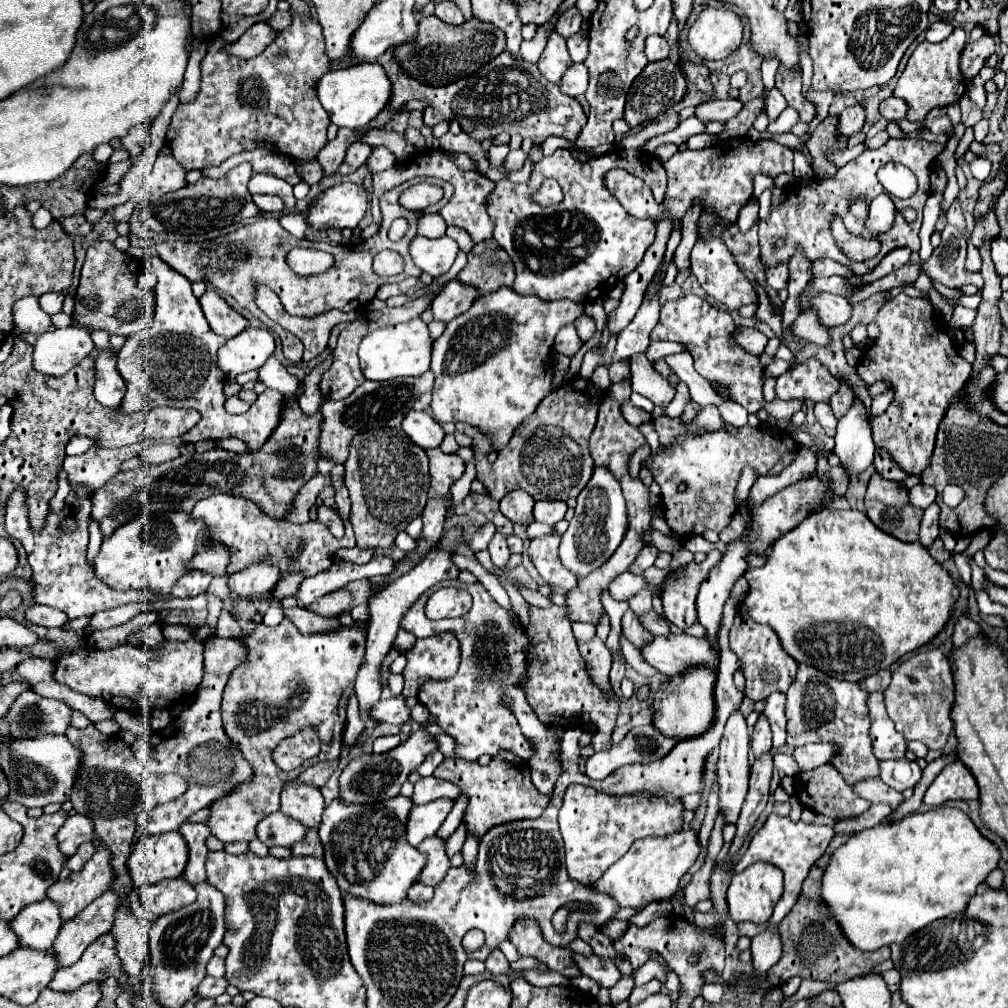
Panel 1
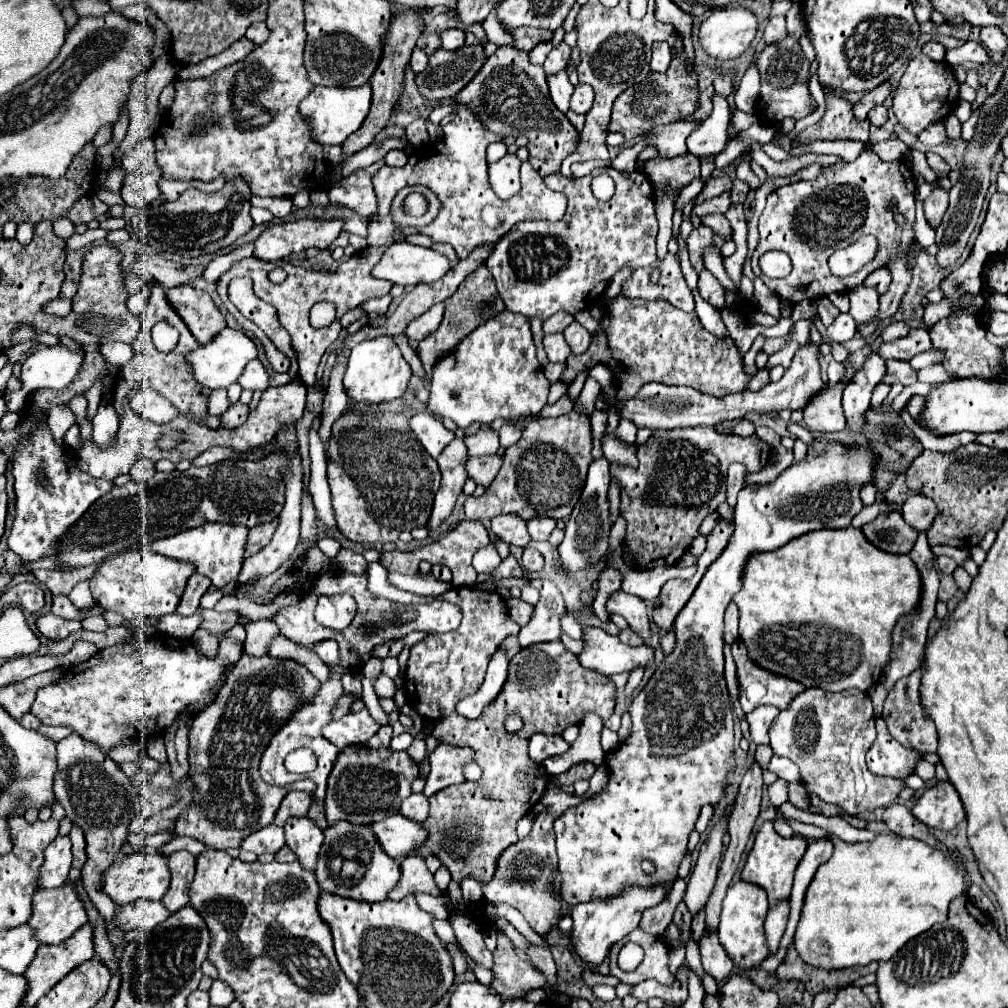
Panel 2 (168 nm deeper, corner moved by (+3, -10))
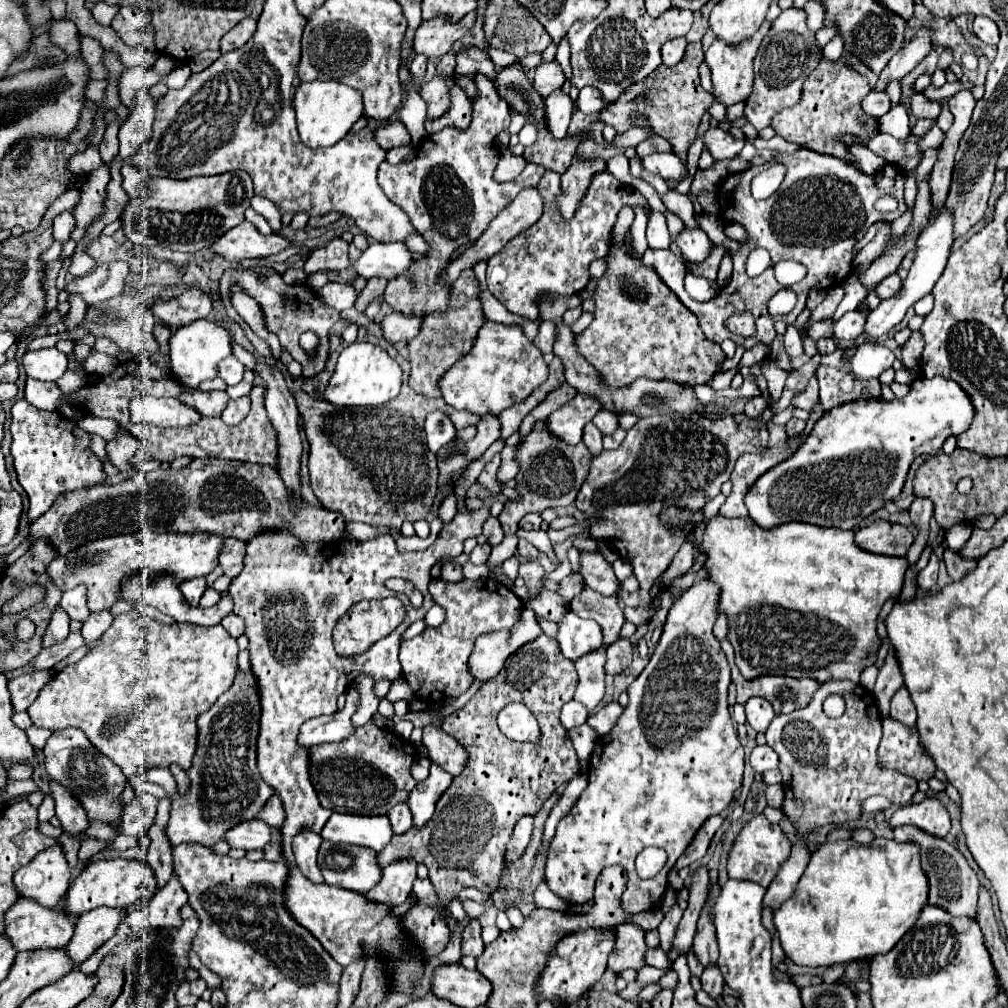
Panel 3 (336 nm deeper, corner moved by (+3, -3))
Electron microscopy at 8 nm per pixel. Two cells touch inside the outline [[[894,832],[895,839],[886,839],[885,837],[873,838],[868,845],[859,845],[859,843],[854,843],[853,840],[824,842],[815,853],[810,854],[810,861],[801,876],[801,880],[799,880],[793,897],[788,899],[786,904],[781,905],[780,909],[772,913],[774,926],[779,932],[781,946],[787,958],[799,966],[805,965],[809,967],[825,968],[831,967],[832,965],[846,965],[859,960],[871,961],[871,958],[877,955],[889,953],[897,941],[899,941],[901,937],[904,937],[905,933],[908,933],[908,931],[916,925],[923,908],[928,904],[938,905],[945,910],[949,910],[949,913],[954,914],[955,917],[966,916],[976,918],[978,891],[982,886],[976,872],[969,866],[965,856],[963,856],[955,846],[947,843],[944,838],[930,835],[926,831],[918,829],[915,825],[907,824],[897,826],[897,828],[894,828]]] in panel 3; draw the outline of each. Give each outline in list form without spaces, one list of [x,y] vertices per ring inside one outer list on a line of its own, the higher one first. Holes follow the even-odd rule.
[[[902,825],[894,828],[896,841],[914,841],[921,846],[921,864],[926,877],[929,878],[928,904],[938,905],[955,917],[974,917],[977,914],[978,891],[982,887],[965,856],[955,846],[947,843],[942,837],[935,837],[922,831],[915,825]]]
[[[873,838],[868,845],[853,840],[824,842],[810,861],[791,899],[773,912],[786,957],[799,966],[831,967],[859,960],[871,961],[877,955],[889,953],[897,941],[913,926],[929,900],[929,878],[921,864],[921,846],[914,841]]]

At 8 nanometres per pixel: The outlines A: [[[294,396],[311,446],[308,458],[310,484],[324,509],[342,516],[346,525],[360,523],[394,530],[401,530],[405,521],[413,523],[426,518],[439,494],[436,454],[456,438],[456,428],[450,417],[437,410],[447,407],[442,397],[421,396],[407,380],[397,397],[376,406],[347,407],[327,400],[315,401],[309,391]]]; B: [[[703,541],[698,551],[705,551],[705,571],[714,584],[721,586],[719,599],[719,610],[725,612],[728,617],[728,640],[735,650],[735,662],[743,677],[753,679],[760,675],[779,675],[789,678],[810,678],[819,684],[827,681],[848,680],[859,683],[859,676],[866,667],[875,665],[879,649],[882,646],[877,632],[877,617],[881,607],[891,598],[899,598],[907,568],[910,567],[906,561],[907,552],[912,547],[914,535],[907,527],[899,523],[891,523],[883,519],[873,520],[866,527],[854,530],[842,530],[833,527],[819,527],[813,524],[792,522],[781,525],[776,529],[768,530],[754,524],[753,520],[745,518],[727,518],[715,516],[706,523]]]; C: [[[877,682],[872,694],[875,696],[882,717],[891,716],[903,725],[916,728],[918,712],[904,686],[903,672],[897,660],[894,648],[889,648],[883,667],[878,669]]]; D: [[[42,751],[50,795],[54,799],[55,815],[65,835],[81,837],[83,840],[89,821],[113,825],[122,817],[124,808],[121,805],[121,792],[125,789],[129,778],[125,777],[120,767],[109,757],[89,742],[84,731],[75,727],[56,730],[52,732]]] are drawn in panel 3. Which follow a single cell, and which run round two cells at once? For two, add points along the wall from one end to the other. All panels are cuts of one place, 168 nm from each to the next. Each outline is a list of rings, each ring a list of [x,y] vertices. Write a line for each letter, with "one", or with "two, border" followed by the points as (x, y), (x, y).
A: two, border (437, 411), (432, 410), (429, 412), (423, 421), (425, 444), (435, 454)
B: two, border (855, 533), (854, 540), (862, 548), (886, 555), (905, 556)
C: two, border (903, 686), (890, 699), (889, 715)
D: two, border (49, 781), (52, 780), (60, 784), (81, 805), (89, 820)

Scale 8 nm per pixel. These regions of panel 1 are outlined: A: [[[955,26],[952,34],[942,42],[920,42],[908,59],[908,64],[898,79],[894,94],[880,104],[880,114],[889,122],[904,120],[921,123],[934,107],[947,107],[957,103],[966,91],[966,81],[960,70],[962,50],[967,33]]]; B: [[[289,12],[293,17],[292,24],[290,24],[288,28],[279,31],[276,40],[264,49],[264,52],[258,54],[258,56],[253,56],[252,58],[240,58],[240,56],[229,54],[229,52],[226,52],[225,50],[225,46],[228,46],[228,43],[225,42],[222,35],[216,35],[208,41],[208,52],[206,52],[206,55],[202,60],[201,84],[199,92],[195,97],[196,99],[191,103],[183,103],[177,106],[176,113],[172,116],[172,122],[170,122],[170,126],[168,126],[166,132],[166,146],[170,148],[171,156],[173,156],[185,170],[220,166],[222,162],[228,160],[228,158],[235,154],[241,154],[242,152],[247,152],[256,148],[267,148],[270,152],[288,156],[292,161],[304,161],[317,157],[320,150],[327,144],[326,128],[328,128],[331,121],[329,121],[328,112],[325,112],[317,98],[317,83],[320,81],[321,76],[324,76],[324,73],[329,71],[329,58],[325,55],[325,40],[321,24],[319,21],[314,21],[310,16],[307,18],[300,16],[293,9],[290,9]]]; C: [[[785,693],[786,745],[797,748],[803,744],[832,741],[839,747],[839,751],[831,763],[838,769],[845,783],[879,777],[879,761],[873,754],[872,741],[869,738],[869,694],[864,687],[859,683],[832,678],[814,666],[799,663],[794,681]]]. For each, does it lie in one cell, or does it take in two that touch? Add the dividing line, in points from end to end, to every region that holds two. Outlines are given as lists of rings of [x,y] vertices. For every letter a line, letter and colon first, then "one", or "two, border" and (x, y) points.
A: two, border (893, 95), (899, 97), (907, 104), (907, 117)
B: one
C: one

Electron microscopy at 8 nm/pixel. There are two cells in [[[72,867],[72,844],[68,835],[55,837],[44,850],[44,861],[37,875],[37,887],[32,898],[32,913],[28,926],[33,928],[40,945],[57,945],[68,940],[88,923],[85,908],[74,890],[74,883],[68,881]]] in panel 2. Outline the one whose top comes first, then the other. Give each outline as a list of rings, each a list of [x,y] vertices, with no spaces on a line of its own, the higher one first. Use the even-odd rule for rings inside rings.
[[[68,835],[55,837],[44,850],[44,861],[37,875],[38,889],[55,889],[65,885],[72,867],[72,844]]]
[[[67,883],[55,889],[37,889],[32,898],[32,913],[28,926],[33,928],[40,945],[57,945],[68,940],[88,923],[85,908],[74,890],[74,883]]]

